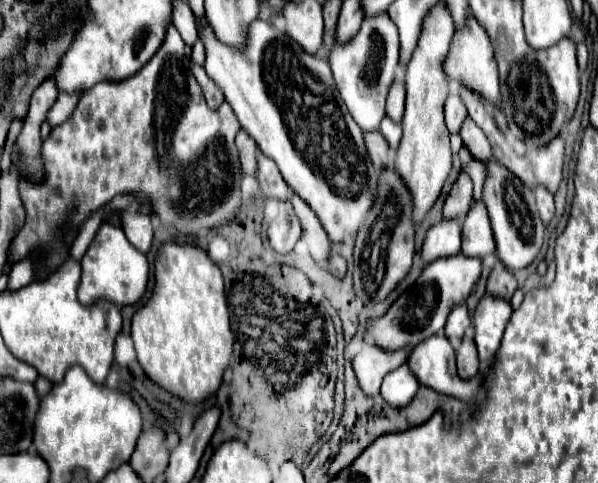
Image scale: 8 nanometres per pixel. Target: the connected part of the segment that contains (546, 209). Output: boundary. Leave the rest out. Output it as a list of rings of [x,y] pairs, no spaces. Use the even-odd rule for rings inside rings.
[[[540,186],[534,188],[534,194],[536,194],[536,204],[538,204],[538,210],[540,210],[540,218],[542,218],[544,224],[548,224],[554,216],[554,196],[546,188],[540,188]]]

